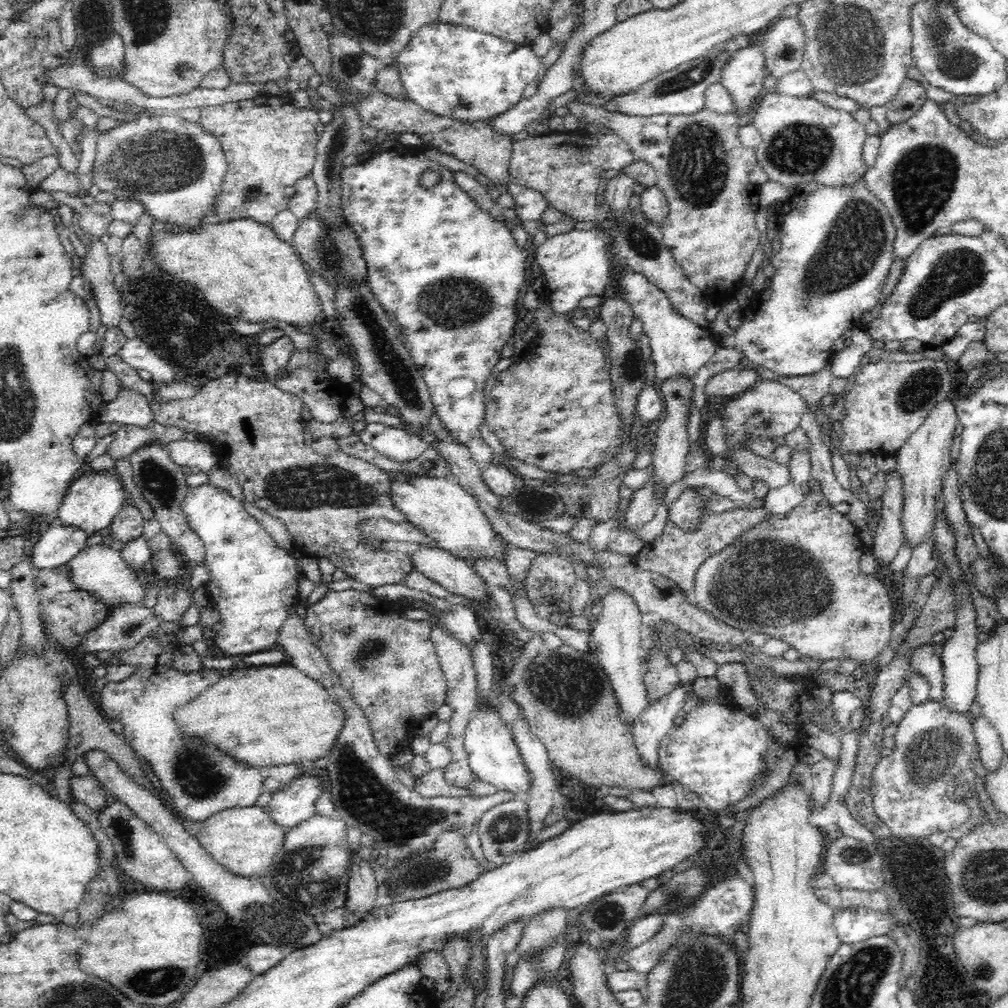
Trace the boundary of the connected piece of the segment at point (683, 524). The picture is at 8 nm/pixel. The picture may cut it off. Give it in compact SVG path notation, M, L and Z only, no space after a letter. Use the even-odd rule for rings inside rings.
M686 486L670 504L668 504L667 518L669 523L682 532L696 532L704 522L706 514L722 514L734 512L741 508L763 508L765 502L754 499L750 504L738 504L732 497L710 491L707 497L700 495L698 487Z

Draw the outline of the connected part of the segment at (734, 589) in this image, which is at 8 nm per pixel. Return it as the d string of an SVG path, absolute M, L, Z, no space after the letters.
M816 485L812 490L797 504L783 515L772 513L757 523L750 525L736 540L733 540L728 546L721 548L718 552L712 553L696 569L694 577L694 597L690 602L702 612L728 625L728 627L742 630L746 633L767 634L771 638L777 638L786 642L789 648L796 648L802 657L808 657L825 662L827 660L855 660L856 666L867 664L870 660L879 657L882 651L888 646L892 638L892 627L894 626L894 602L890 598L889 588L884 586L880 573L862 574L860 572L860 558L869 548L868 540L861 532L859 527L847 519L846 514L840 513L837 508L832 507L821 493L822 490Z

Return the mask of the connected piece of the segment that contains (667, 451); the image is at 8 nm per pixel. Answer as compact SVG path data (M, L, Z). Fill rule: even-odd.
M683 374L672 376L666 382L659 382L657 387L664 398L664 421L659 424L652 446L652 468L655 469L657 480L663 486L670 486L680 481L685 475L685 464L690 452L690 435L688 425L691 424L691 411L694 404L694 378L687 378Z

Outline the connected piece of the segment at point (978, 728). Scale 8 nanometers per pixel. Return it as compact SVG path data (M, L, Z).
M983 716L978 717L972 725L978 756L986 770L993 769L1001 759L1000 737L996 729L988 724Z

